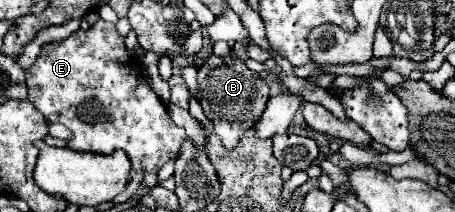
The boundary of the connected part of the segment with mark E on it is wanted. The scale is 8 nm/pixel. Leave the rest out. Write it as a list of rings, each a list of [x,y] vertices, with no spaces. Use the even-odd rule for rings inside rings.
[[[99,20],[87,32],[77,30],[65,40],[43,44],[41,54],[37,56],[35,64],[25,72],[25,76],[29,88],[27,100],[49,122],[59,122],[73,132],[73,138],[69,140],[69,148],[73,150],[111,154],[113,150],[121,148],[127,152],[135,170],[145,168],[145,172],[151,172],[151,170],[159,170],[181,148],[185,130],[179,128],[169,118],[165,104],[159,100],[159,96],[151,90],[151,86],[143,78],[141,64],[137,62],[137,58],[127,54],[123,38],[115,30],[115,24]]]

